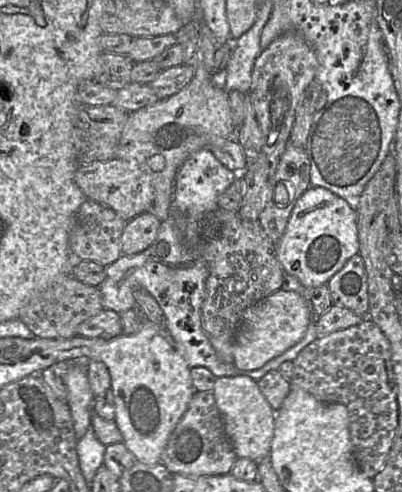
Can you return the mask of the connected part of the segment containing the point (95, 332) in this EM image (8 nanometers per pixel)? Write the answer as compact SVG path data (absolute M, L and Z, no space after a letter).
M102 309L98 314L83 321L77 328L77 336L111 339L123 333L121 316L110 309Z

